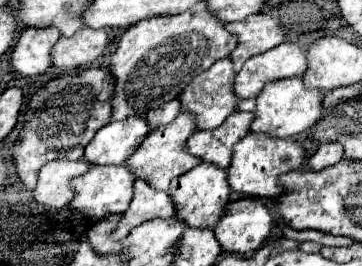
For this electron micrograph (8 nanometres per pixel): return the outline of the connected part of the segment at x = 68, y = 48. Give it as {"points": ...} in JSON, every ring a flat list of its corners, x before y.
{"points":[[88,27,76,31,72,37,60,37,52,49,52,67,60,71,86,67,104,53,108,39,108,31]]}

